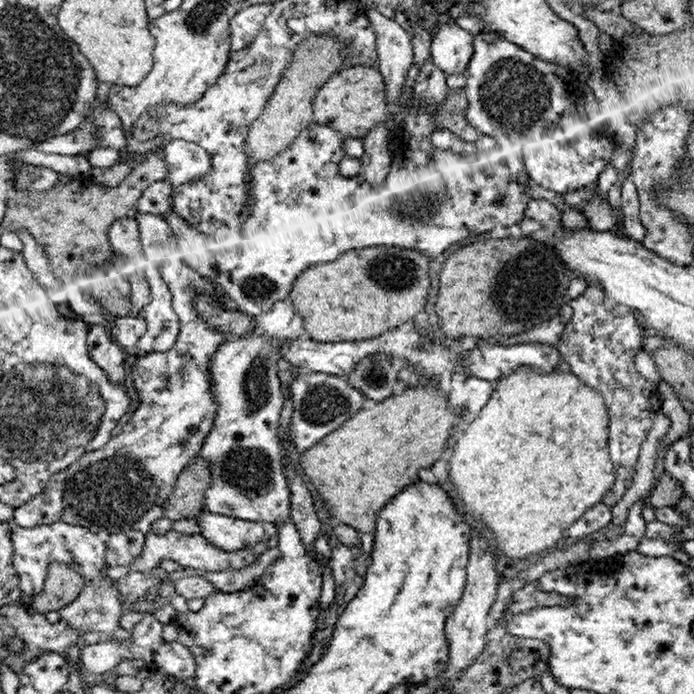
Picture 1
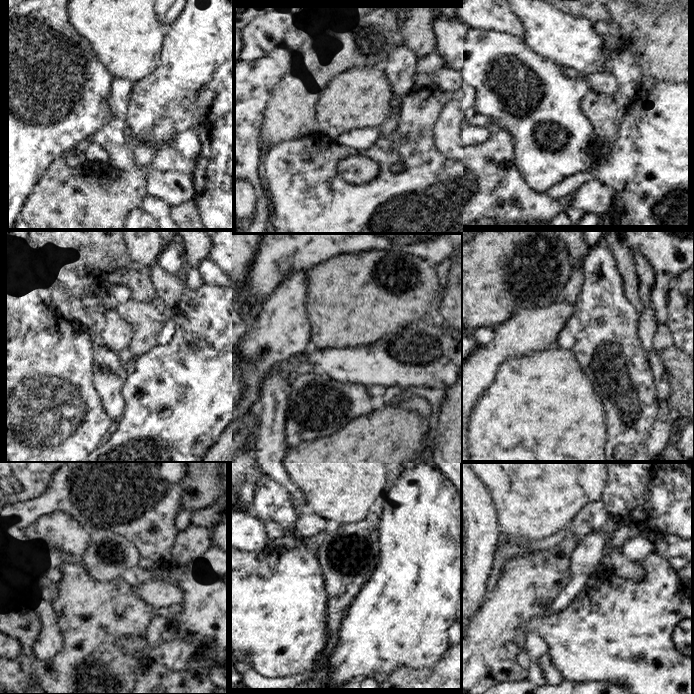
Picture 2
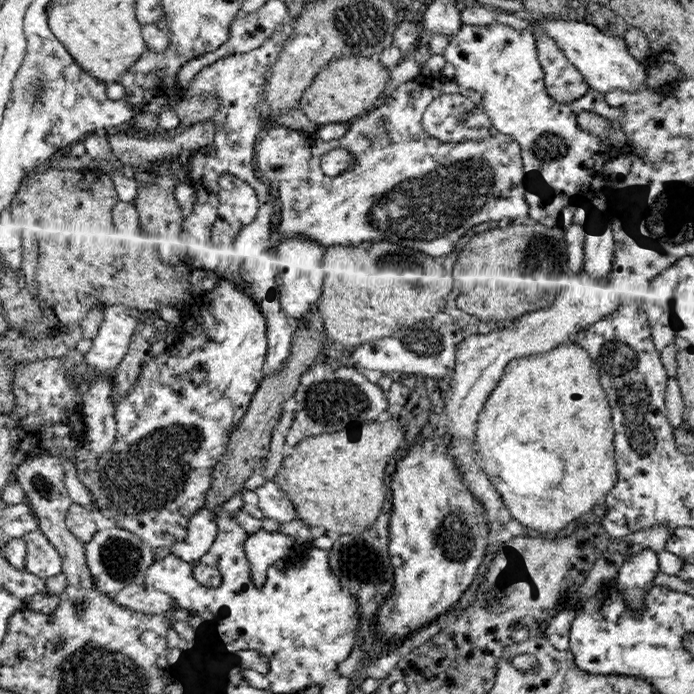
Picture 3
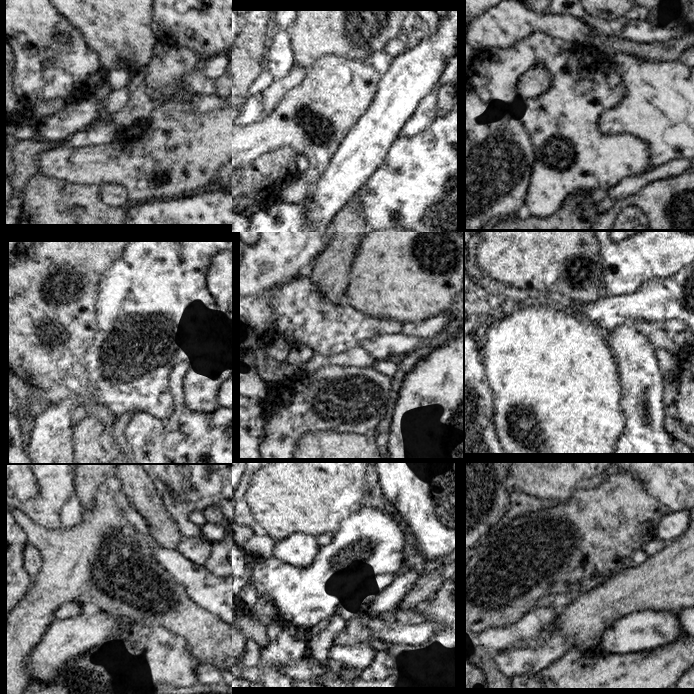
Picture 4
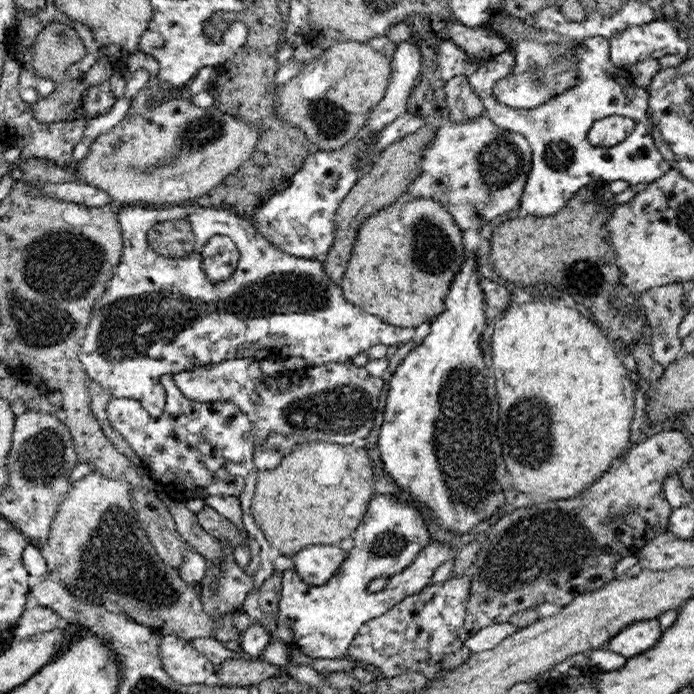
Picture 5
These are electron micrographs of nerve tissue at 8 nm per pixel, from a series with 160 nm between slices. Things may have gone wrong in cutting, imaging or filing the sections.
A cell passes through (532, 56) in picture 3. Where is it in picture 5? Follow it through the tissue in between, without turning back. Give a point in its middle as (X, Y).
(564, 161)

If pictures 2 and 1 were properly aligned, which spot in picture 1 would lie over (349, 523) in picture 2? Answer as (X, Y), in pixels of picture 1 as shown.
(356, 529)

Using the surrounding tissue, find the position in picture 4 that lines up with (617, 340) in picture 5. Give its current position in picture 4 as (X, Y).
(619, 329)

